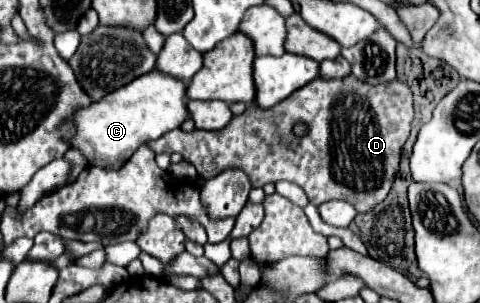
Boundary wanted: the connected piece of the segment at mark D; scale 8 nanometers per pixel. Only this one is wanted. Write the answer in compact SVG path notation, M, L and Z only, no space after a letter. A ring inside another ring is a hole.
M347 76L347 78L341 78L341 80L315 78L313 82L309 82L309 86L303 86L301 90L297 90L297 94L291 94L289 98L285 98L283 102L279 102L279 104L273 106L273 108L265 108L265 110L263 110L263 108L259 108L259 104L251 102L251 104L247 106L247 110L245 110L241 116L235 116L223 130L217 130L217 132L193 130L193 132L187 134L187 132L183 132L183 130L177 128L177 130L173 130L173 132L169 132L169 134L163 134L163 136L161 136L159 140L155 140L155 142L149 142L149 146L151 146L157 154L159 154L159 152L167 152L167 154L179 152L179 154L183 154L183 158L185 158L187 162L191 162L197 172L199 172L199 176L203 176L205 180L209 180L209 178L221 174L221 172L227 170L227 168L241 168L241 170L245 170L245 174L251 178L251 184L253 184L253 186L265 186L267 182L273 182L273 184L275 184L275 182L279 182L279 180L289 180L289 182L297 182L297 184L305 190L309 202L315 204L315 206L319 206L319 204L323 204L323 202L327 202L327 200L337 198L337 200L345 200L345 202L353 204L353 206L357 208L357 212L367 212L367 210L371 210L375 204L383 202L383 200L387 198L389 190L391 190L393 178L395 178L395 174L397 174L397 170L399 170L399 160L401 160L403 144L407 142L409 132L411 132L411 122L413 122L413 96L411 96L411 90L409 90L403 82L399 82L399 80L393 80L393 82L383 84L383 86L365 86L365 82L359 82L359 80L353 78L353 76ZM295 124L305 124L305 126L307 126L307 132L305 132L303 136L297 136L297 134L293 132Z

